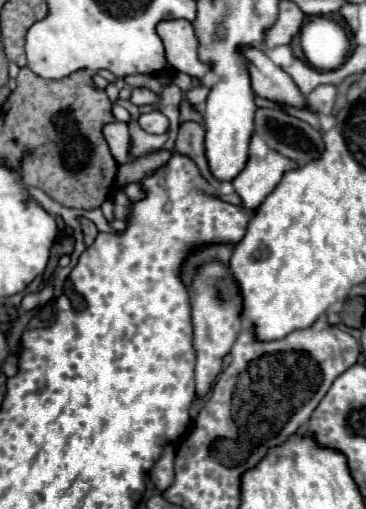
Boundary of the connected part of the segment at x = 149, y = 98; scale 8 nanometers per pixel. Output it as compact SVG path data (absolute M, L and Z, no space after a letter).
M132 89L130 103L134 103L134 105L154 105L158 101L160 101L160 97L154 95L150 89Z

